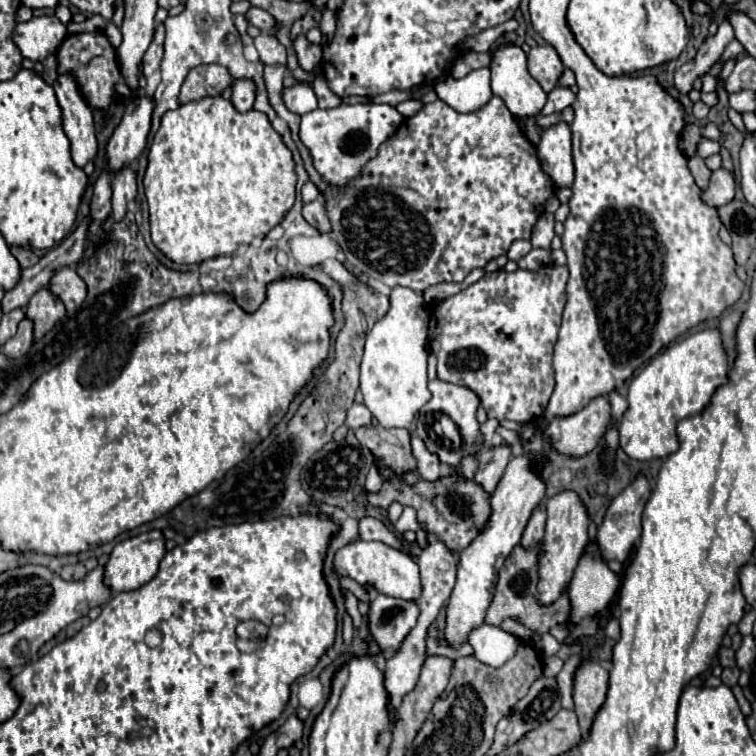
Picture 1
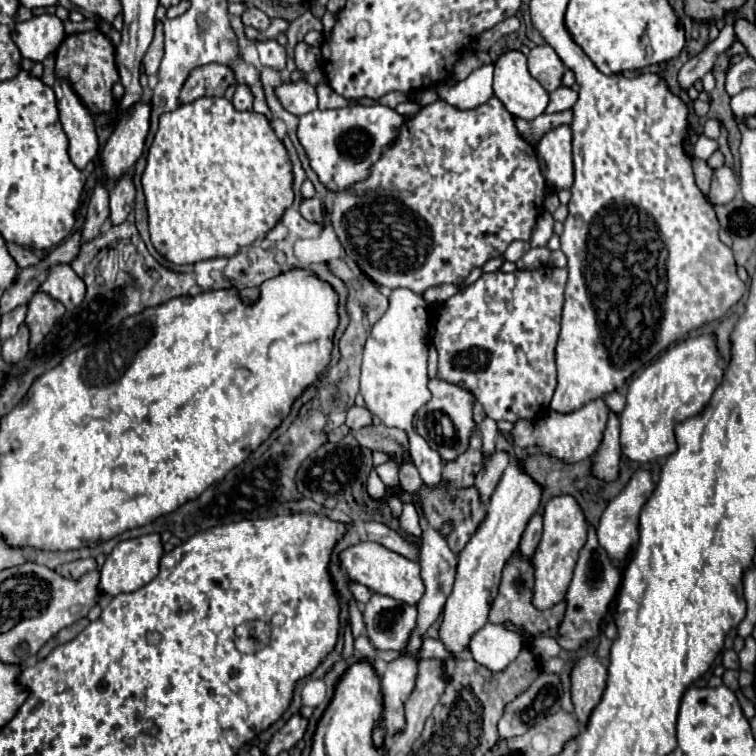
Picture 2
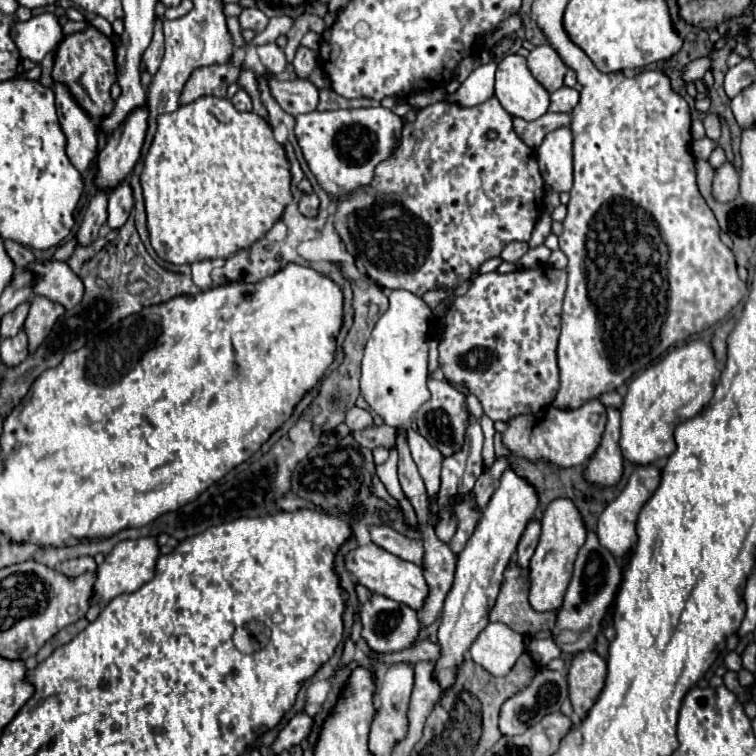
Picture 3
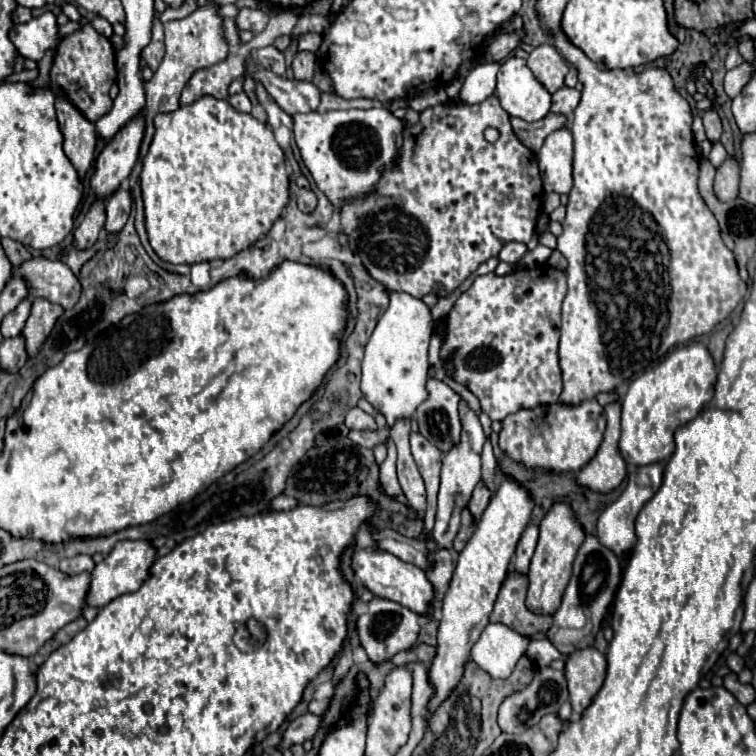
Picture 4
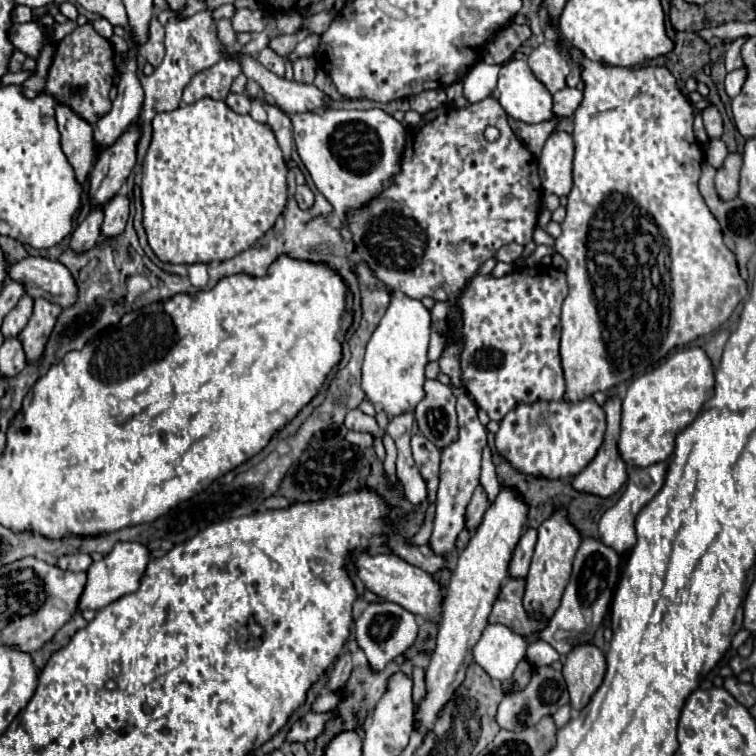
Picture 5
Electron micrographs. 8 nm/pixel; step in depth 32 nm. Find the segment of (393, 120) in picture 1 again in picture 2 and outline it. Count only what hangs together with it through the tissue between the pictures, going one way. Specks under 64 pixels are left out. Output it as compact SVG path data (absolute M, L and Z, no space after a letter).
M356 104L336 110L312 110L300 116L298 138L306 148L310 164L318 174L320 182L328 190L344 190L368 176L370 166L380 158L382 148L396 138L402 122L404 116L382 104Z

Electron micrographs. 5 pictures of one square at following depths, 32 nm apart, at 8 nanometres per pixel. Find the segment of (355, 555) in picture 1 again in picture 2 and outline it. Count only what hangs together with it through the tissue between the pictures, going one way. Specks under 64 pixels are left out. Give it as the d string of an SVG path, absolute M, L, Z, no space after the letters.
M358 542L356 546L350 546L346 550L342 550L338 554L338 562L340 568L346 570L346 574L364 584L366 588L390 596L394 600L404 600L406 604L418 604L420 596L424 594L424 584L420 580L420 566L408 558L404 558L402 554L396 554L392 550L388 550L382 544L376 542Z

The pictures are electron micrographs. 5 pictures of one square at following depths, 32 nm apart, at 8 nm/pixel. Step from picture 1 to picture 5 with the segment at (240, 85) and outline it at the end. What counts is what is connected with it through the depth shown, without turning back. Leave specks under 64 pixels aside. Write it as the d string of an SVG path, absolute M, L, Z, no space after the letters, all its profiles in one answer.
M230 94L226 98L226 104L238 112L238 114L248 114L250 112L250 98L246 94Z

